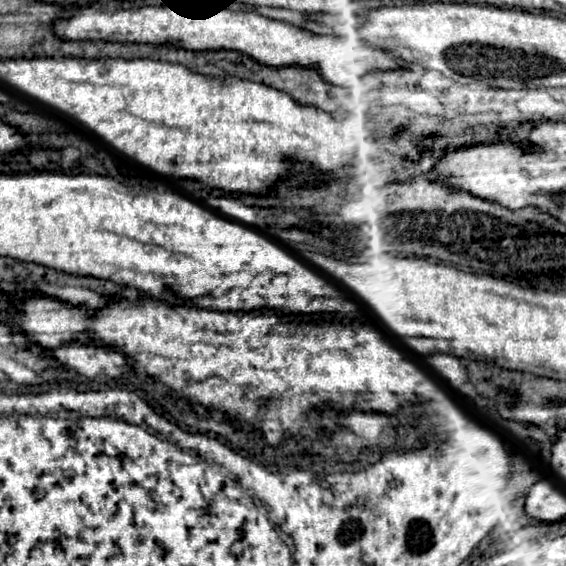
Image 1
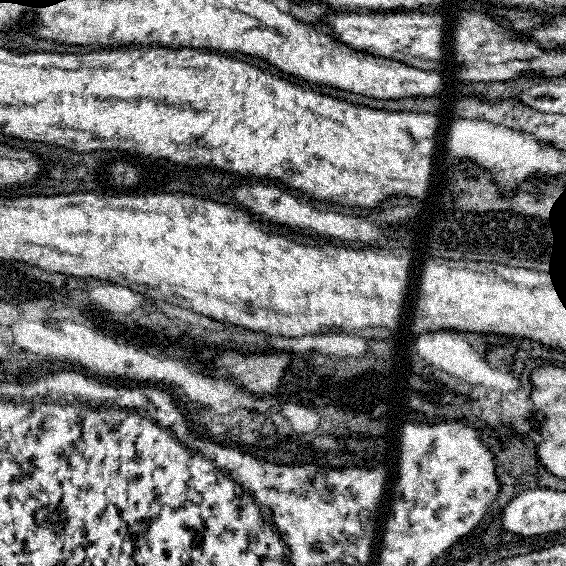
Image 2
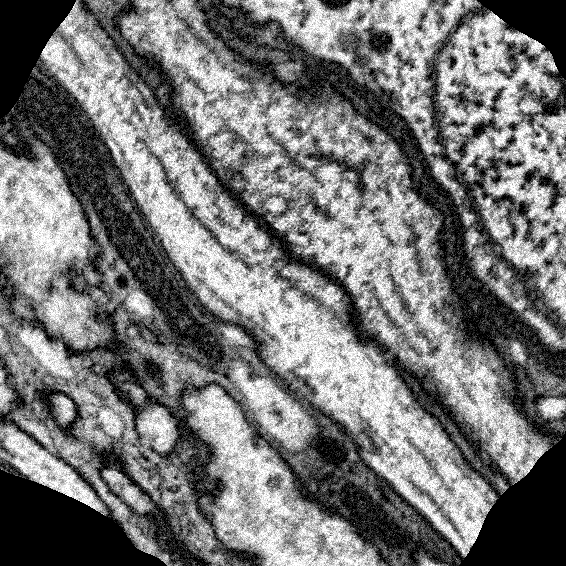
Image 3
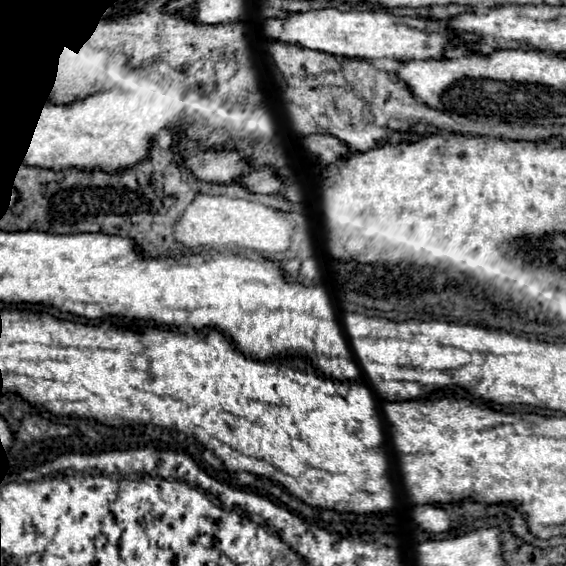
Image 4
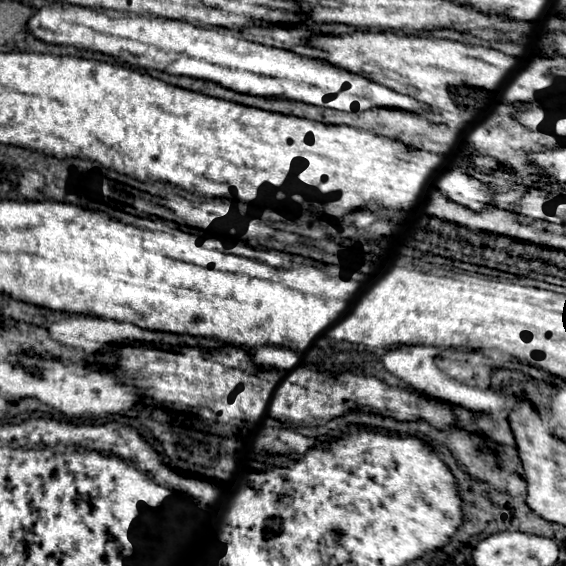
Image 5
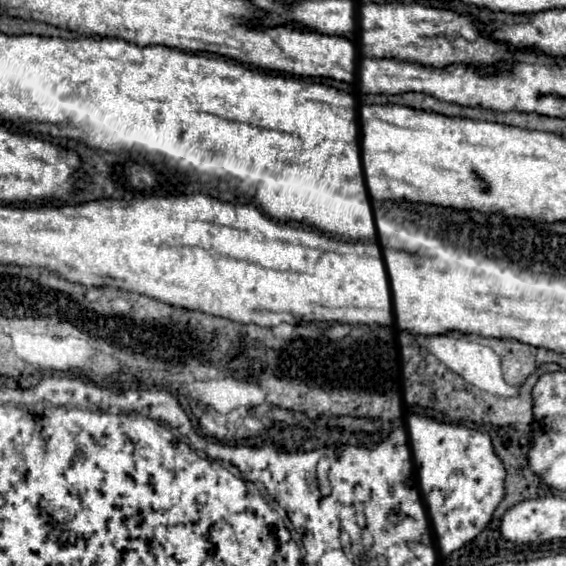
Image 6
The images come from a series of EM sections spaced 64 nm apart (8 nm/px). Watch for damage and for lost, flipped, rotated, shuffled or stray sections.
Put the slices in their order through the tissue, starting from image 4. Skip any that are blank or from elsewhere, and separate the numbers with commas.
4, 3, 1, 5, 2, 6

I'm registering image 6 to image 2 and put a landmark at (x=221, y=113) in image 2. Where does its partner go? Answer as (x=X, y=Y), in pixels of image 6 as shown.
(x=198, y=109)

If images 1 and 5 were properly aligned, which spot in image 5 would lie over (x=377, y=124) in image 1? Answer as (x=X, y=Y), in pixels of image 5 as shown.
(x=383, y=149)

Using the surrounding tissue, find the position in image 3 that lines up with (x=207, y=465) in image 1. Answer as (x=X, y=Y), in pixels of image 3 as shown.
(x=450, y=162)

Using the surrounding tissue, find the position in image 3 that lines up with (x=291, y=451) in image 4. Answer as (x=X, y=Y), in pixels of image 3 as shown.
(x=379, y=194)

